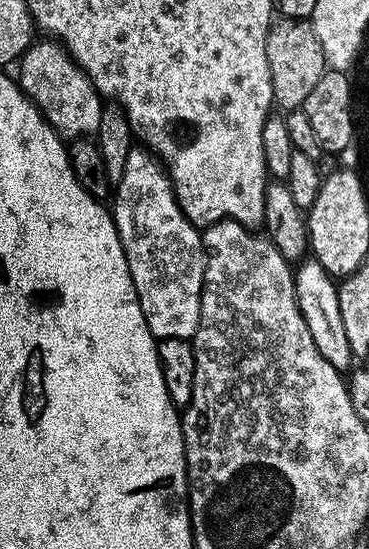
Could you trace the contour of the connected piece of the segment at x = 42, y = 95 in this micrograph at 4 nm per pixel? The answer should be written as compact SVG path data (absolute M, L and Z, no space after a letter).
M56 40L33 41L18 59L20 88L40 109L40 114L52 126L52 131L65 140L86 138L96 134L102 120L105 103L86 76L86 72L68 54L68 49Z

